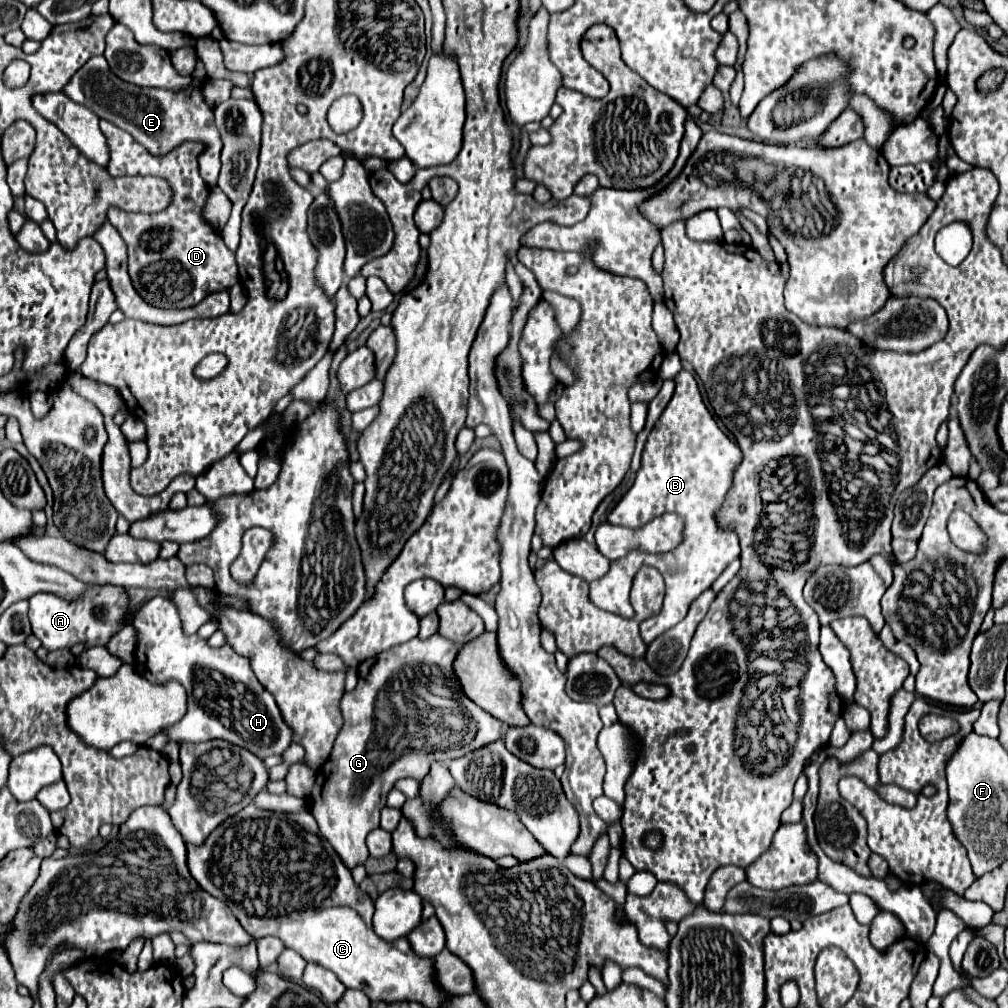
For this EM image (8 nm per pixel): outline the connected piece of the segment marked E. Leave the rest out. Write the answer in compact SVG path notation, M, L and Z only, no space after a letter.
M103 55L91 57L91 61L81 67L71 81L65 85L65 95L75 103L85 105L101 119L111 121L119 129L133 135L149 153L165 155L181 141L197 141L205 145L199 157L199 173L209 187L217 185L217 175L221 169L219 153L221 153L221 139L219 131L213 121L213 109L205 105L201 95L201 81L193 79L193 85L185 89L185 93L173 93L165 89L143 89L131 83L121 81L109 71L109 65Z

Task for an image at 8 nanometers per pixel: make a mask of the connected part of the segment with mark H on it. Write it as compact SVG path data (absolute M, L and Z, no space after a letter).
M153 597L141 607L141 617L133 625L139 633L137 663L139 675L153 685L179 681L187 691L187 715L163 733L171 741L213 741L225 739L245 747L259 759L281 755L291 743L291 729L281 719L273 695L257 681L249 661L237 655L229 645L209 647L197 635L183 635L177 607L167 597Z

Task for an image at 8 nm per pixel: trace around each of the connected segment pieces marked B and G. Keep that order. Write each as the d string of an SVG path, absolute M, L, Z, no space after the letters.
M681 371L675 377L675 383L673 399L647 437L635 483L607 515L607 521L613 525L641 527L663 513L677 513L685 517L685 537L681 545L669 553L629 553L627 557L613 561L609 573L591 583L589 593L595 607L615 611L621 617L633 617L635 611L629 603L633 577L643 565L655 567L665 579L665 599L661 611L639 625L641 639L647 645L683 621L693 599L707 591L725 567L739 557L737 533L721 529L715 521L715 513L721 509L729 489L733 487L733 473L737 465L741 465L741 449L717 427L701 399L695 377L689 371Z
M439 633L425 641L419 637L409 639L407 643L401 643L389 651L379 653L373 659L363 661L359 665L357 687L343 695L341 713L345 725L335 741L331 759L317 775L309 811L313 813L321 835L331 843L347 869L355 869L357 865L363 865L367 861L369 851L365 845L365 837L371 829L379 827L379 813L385 807L387 793L397 779L421 779L425 777L433 761L449 763L451 759L463 757L465 753L475 751L501 737L503 723L479 709L461 691L461 685L451 669L457 651L459 647L453 641L443 639Z

